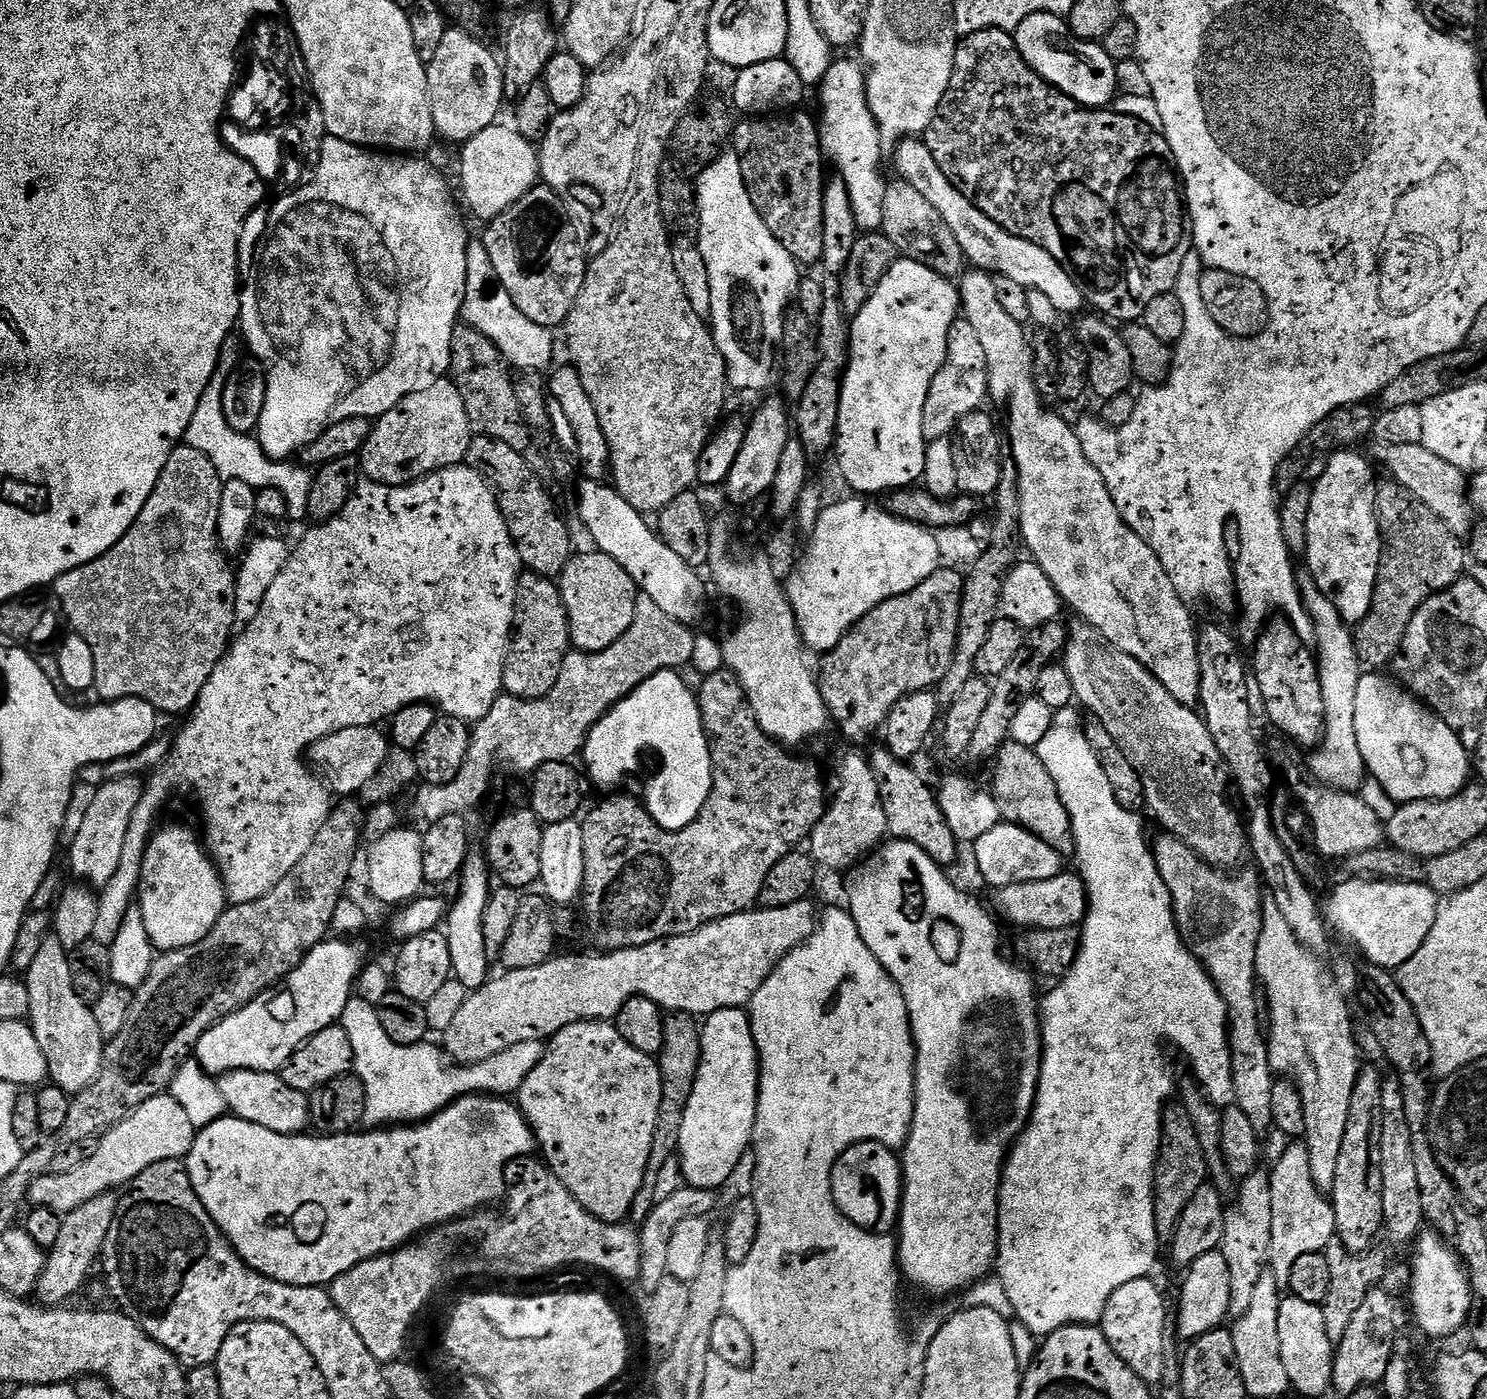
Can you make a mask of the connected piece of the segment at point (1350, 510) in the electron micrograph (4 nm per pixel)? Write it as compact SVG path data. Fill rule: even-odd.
M1345 450L1333 452L1327 457L1328 465L1325 466L1324 473L1312 484L1310 518L1306 522L1306 571L1314 578L1321 594L1330 602L1334 602L1338 614L1349 626L1359 624L1370 610L1380 569L1380 551L1384 549L1384 544L1380 541L1380 524L1376 520L1378 479L1376 480L1375 474L1372 473L1373 465L1369 457L1364 456L1359 456L1356 450Z

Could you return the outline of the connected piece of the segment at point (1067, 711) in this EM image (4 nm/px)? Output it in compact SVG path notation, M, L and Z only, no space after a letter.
M1069 706L1067 708L1059 709L1055 713L1054 720L1055 725L1050 731L1047 732L1045 738L1042 738L1042 742L1037 744L1036 753L1040 757L1043 766L1050 773L1050 778L1053 778L1054 784L1058 786L1059 797L1062 798L1063 805L1066 806L1067 813L1070 814L1072 836L1075 838L1074 860L1077 860L1078 866L1076 866L1079 875L1082 877L1086 890L1088 891L1088 913L1084 916L1084 922L1082 925L1082 931L1080 933L1080 952L1076 955L1076 961L1070 966L1067 973L1064 976L1059 977L1055 981L1056 984L1048 993L1043 993L1040 1000L1040 1026L1042 1029L1042 1059L1040 1062L1040 1081L1037 1084L1036 1090L1036 1104L1032 1107L1032 1116L1028 1119L1028 1124L1025 1125L1023 1132L1019 1136L1015 1137L1014 1143L1004 1161L1004 1171L1000 1173L1000 1217L998 1218L998 1226L996 1227L996 1259L994 1261L995 1271L1000 1271L1000 1280L1004 1283L1004 1296L1008 1299L1008 1304L1012 1307L1012 1312L1033 1332L1037 1338L1043 1338L1049 1336L1050 1333L1058 1331L1059 1328L1065 1328L1068 1324L1087 1324L1089 1326L1096 1326L1100 1323L1100 1316L1104 1313L1104 1307L1106 1302L1110 1302L1110 1294L1114 1294L1114 1290L1118 1290L1118 1286L1126 1286L1126 1282L1134 1282L1135 1280L1143 1280L1149 1275L1148 1272L1156 1264L1156 1243L1158 1243L1158 1237L1156 1235L1156 1223L1154 1222L1154 1198L1152 1197L1152 1175L1154 1174L1154 1166L1156 1165L1156 1155L1160 1149L1160 1119L1164 1113L1166 1105L1173 1099L1174 1096L1174 1080L1172 1084L1172 1068L1168 1065L1168 1060L1164 1057L1164 1048L1160 1043L1165 1040L1168 1044L1173 1044L1186 1059L1192 1063L1191 1075L1195 1077L1197 1081L1202 1085L1204 1092L1208 1096L1209 1100L1217 1106L1228 1106L1233 1103L1234 1100L1234 1082L1232 1081L1232 1055L1228 1049L1228 1008L1224 1005L1224 999L1218 994L1218 990L1214 986L1214 982L1209 978L1207 970L1203 964L1192 955L1192 952L1184 945L1184 939L1180 937L1180 932L1176 928L1176 919L1174 914L1170 911L1170 901L1168 899L1168 891L1166 890L1166 882L1162 882L1162 874L1158 874L1158 866L1156 865L1156 859L1153 857L1150 840L1147 840L1144 834L1144 824L1141 820L1142 816L1137 812L1126 810L1120 806L1118 800L1114 795L1114 790L1111 789L1110 782L1107 781L1106 772L1102 768L1102 764L1098 762L1097 755L1094 754L1094 750L1090 749L1089 740L1085 738L1083 729L1079 727L1074 728L1072 726L1060 726L1060 724L1072 724L1076 720L1075 707Z

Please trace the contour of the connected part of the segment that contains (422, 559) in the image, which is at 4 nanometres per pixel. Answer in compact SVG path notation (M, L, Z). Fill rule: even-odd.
M467 466L443 468L440 472L432 472L429 476L424 476L422 479L416 480L412 484L403 484L397 488L390 486L389 484L361 482L354 490L350 502L346 502L346 506L340 513L338 513L338 515L312 526L312 529L301 538L300 545L298 545L297 548L295 545L295 547L291 549L286 566L282 566L282 574L278 574L278 578L274 578L270 590L266 590L266 598L262 598L262 604L256 617L253 618L249 624L243 625L243 627L239 629L238 635L231 641L231 643L229 643L228 650L218 662L218 666L214 666L214 674L210 674L206 686L202 686L202 690L196 699L196 704L187 713L186 719L188 719L188 721L181 726L180 733L176 736L176 741L174 739L171 741L167 760L149 775L152 777L147 777L144 785L144 793L138 802L138 810L134 810L134 818L130 818L130 830L126 830L126 843L122 845L122 858L118 861L118 870L114 870L114 876L110 878L110 882L106 882L99 889L98 895L100 901L98 902L98 918L94 925L92 939L97 940L99 944L111 946L114 942L114 938L118 938L118 930L122 927L122 918L126 918L126 910L138 896L140 875L142 874L142 858L148 849L148 841L152 839L154 833L157 831L158 823L156 824L156 819L159 818L160 811L167 806L168 799L170 799L179 788L189 788L189 790L196 795L197 802L200 803L200 812L204 815L204 832L202 831L202 840L207 847L209 856L211 856L212 860L215 862L217 870L220 871L220 878L224 881L225 897L227 897L232 904L254 902L258 898L262 898L262 894L274 890L274 886L278 886L278 882L282 882L282 878L286 878L286 874L290 870L294 870L294 866L306 854L306 850L310 850L310 846L314 842L318 830L322 830L322 822L326 822L326 818L332 813L334 807L333 793L330 791L328 785L316 775L311 767L309 767L304 757L308 749L311 748L312 743L316 740L321 740L323 736L329 736L338 730L349 728L350 726L379 725L381 723L379 720L385 719L384 721L387 721L389 718L395 716L398 710L402 710L411 704L422 704L425 702L431 702L445 716L453 716L454 718L458 718L465 722L481 720L490 710L490 706L494 706L494 702L504 692L504 667L506 666L506 658L508 657L508 644L512 641L512 619L516 613L516 586L520 583L521 575L522 565L520 563L520 555L516 549L516 543L512 541L512 535L506 526L504 516L500 513L500 507L496 501L496 493L492 491L491 486L488 485L473 468Z

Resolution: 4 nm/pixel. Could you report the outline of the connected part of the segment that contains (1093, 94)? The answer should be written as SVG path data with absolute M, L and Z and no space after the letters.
M1041 10L1024 17L1024 21L1014 30L1016 48L1022 54L1025 62L1042 77L1046 83L1053 84L1059 92L1066 93L1071 100L1076 101L1081 108L1107 109L1113 103L1118 89L1116 85L1117 61L1106 54L1103 46L1096 42L1080 40L1072 35L1068 21L1063 15L1055 16L1052 10Z

